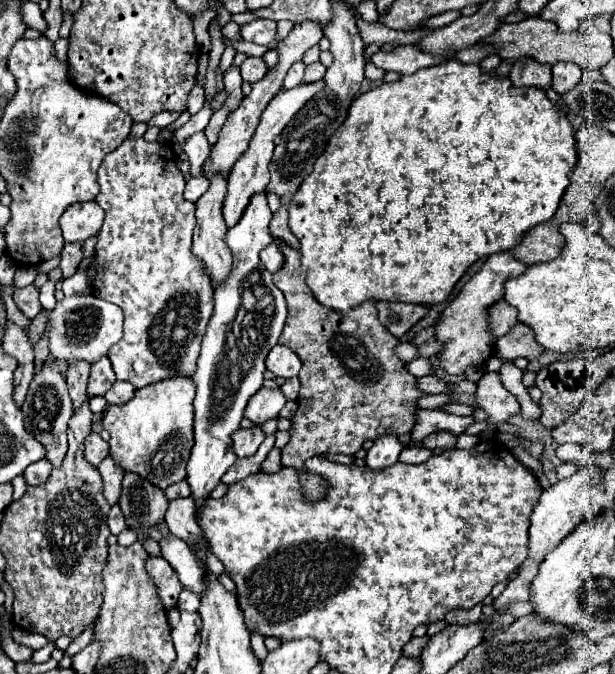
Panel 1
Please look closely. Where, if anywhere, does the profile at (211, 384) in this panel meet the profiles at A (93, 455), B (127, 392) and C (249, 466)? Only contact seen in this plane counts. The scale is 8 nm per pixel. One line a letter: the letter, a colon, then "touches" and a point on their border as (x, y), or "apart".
A: apart
B: apart
C: touches (229, 467)

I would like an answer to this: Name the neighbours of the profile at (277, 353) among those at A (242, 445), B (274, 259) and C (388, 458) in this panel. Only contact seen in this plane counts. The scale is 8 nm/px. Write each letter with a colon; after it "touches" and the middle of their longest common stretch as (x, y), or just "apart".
A: apart
B: apart
C: apart

